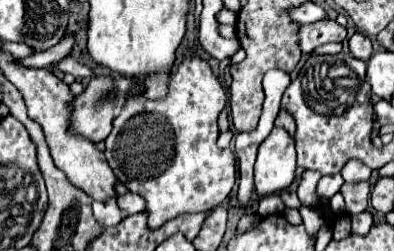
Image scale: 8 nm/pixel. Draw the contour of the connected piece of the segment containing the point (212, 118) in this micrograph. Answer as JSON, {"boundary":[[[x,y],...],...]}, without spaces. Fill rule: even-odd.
{"boundary":[[[197,55],[185,57],[185,59],[179,63],[177,71],[169,77],[169,83],[167,83],[167,85],[169,85],[169,93],[167,93],[163,99],[155,99],[155,101],[143,97],[143,87],[141,87],[141,85],[133,87],[133,89],[129,91],[129,95],[125,97],[125,103],[123,103],[123,107],[119,109],[119,115],[113,119],[113,131],[111,131],[109,137],[105,139],[105,145],[107,145],[107,147],[105,147],[105,157],[107,157],[109,167],[111,167],[113,173],[115,173],[117,181],[123,183],[131,193],[141,195],[141,197],[145,199],[145,203],[147,203],[147,225],[149,225],[149,229],[159,229],[163,223],[167,223],[169,219],[173,219],[173,217],[177,217],[177,215],[181,215],[181,213],[201,213],[201,211],[209,211],[209,209],[221,205],[221,203],[227,199],[227,195],[231,193],[231,189],[233,189],[233,185],[235,185],[235,179],[237,179],[237,175],[235,175],[235,163],[237,163],[235,153],[233,153],[231,149],[219,149],[219,147],[217,147],[217,137],[219,137],[217,117],[219,117],[219,113],[223,111],[223,107],[225,107],[225,91],[223,91],[223,87],[219,85],[215,73],[211,71],[209,63],[207,63],[205,59],[201,59],[201,57],[197,57]]]}

